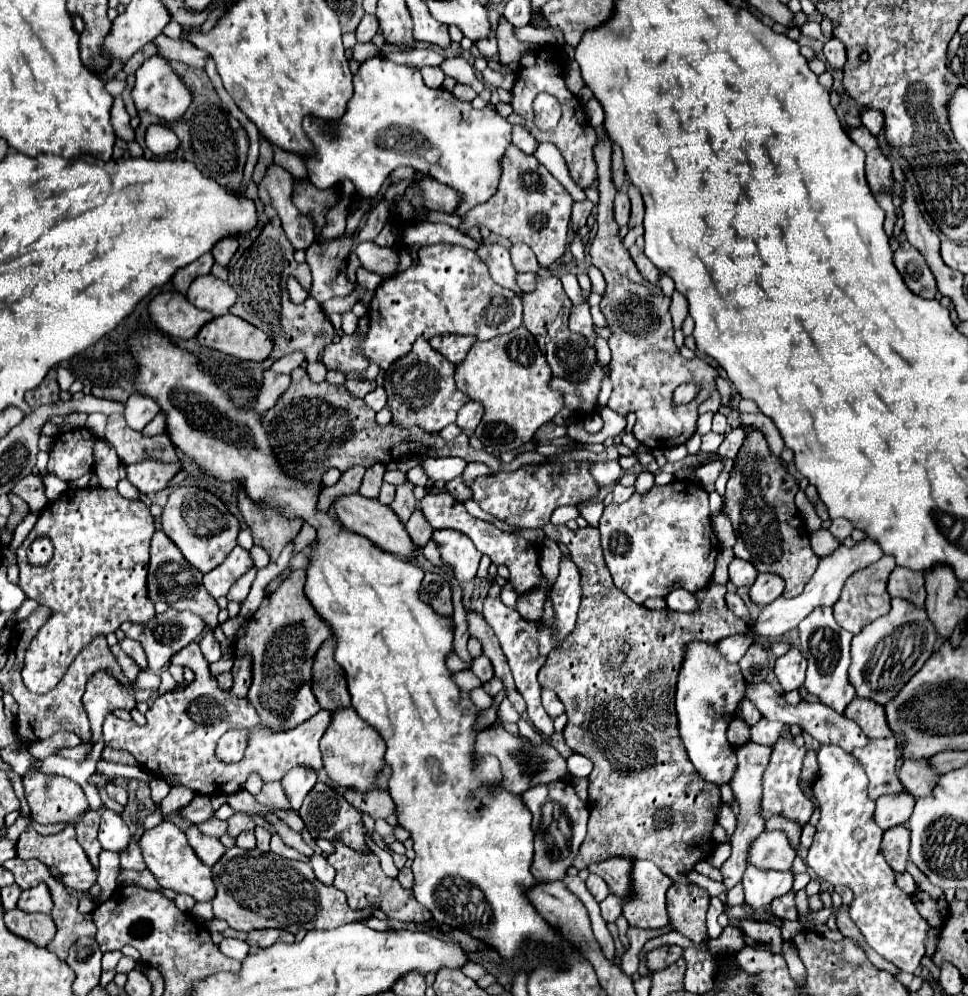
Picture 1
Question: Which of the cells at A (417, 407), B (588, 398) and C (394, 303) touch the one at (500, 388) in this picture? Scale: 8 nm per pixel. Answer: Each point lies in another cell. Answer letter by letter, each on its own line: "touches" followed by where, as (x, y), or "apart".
A: touches (456, 385)
B: touches (558, 390)
C: touches (498, 335)

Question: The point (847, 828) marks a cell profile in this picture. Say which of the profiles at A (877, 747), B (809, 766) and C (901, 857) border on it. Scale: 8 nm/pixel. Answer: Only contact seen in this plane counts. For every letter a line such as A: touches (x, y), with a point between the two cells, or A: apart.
A: touches (866, 775)
B: touches (817, 767)
C: touches (884, 856)

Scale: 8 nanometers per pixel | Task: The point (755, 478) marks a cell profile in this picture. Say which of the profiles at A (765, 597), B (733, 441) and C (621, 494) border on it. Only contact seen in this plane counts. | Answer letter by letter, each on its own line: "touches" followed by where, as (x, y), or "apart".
A: touches (778, 576)
B: touches (742, 441)
C: apart

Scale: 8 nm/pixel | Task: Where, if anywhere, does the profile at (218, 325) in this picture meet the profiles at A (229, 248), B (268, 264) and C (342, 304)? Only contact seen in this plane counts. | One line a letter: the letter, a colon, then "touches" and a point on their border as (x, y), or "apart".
A: apart
B: touches (258, 328)
C: apart

